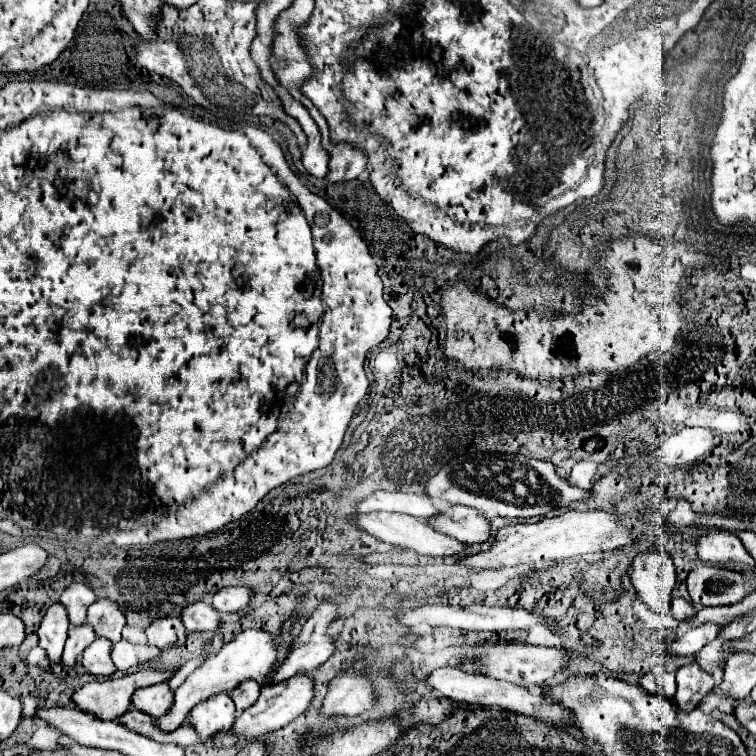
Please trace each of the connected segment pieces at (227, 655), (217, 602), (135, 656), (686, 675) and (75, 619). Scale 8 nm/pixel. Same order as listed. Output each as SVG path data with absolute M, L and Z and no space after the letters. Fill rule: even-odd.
M243 630L231 642L227 642L217 654L209 656L203 662L203 666L199 666L193 674L187 676L187 680L175 690L175 702L173 702L171 712L167 712L167 716L159 718L159 728L167 730L167 732L175 730L185 720L185 716L191 712L191 708L195 704L199 704L219 692L231 692L233 688L237 688L245 680L255 680L261 684L263 676L267 674L267 668L271 668L271 664L275 662L275 656L277 656L275 640L269 636L269 632Z
M245 586L221 588L215 594L211 594L211 606L217 612L239 612L247 604L251 604L251 590Z
M119 640L117 644L113 644L113 650L111 650L111 658L113 658L117 670L121 670L121 672L135 668L143 662L155 660L157 656L159 656L159 648L131 644L127 640Z
M687 664L677 670L677 694L675 702L685 712L691 712L715 686L711 674L701 670L697 664Z
M75 582L71 586L65 588L65 592L61 594L61 602L69 612L69 620L71 624L83 624L85 622L85 612L87 608L97 600L95 592L85 586L83 582Z

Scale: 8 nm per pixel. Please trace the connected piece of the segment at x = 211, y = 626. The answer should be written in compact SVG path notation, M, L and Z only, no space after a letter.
M195 602L181 612L181 622L187 632L201 632L201 630L217 630L219 614L205 602Z

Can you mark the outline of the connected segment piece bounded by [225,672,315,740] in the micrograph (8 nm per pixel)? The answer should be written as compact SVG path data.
M299 672L299 674L295 674L295 676L291 676L291 678L283 680L283 682L273 684L271 688L265 688L261 692L259 700L249 710L245 710L235 720L235 724L229 730L225 730L225 734L237 736L241 740L251 740L251 738L259 738L259 736L263 736L267 732L275 732L275 730L283 728L285 724L289 724L291 720L295 720L299 714L303 714L309 708L313 696L315 696L315 680L313 680L313 676L309 672Z

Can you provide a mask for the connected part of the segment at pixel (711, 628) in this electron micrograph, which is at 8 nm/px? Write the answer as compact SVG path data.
M703 624L703 628L693 628L687 634L683 634L679 640L667 642L665 648L669 654L673 656L687 656L687 654L695 654L699 652L705 644L709 644L715 636L717 636L719 628L715 628L715 624Z

